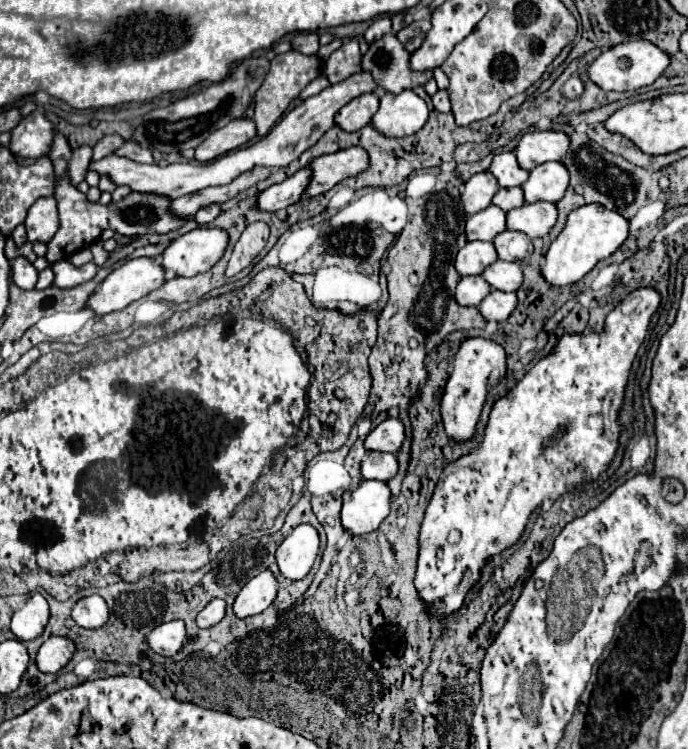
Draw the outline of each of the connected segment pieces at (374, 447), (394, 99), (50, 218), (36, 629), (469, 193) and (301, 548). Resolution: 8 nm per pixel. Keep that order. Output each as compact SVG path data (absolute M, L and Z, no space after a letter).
M386 419L382 421L366 439L364 447L370 451L384 451L384 453L398 453L406 439L404 423L400 419Z
M406 89L400 95L384 93L370 125L386 137L406 137L420 131L426 119L428 105L414 91Z
M42 197L38 199L24 221L28 229L28 241L50 241L54 233L58 231L58 209L56 209L56 199L54 197Z
M34 593L14 613L14 617L12 617L12 633L20 641L36 639L36 637L40 637L44 633L48 617L50 617L50 611L48 611L46 599L40 593Z
M490 171L476 173L474 177L470 177L462 189L462 203L464 203L466 213L474 215L474 213L486 209L492 203L492 197L496 195L498 189L500 189L500 185Z
M298 525L278 547L276 561L280 573L290 581L304 579L320 551L320 537L312 525Z

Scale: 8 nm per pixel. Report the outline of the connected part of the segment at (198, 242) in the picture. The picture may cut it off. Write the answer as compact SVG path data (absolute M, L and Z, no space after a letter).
M198 227L174 239L162 253L164 269L192 277L214 267L228 245L228 233L218 227Z

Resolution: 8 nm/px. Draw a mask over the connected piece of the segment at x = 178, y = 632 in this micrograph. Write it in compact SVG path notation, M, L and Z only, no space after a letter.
M182 621L162 623L148 637L150 649L158 655L164 655L164 657L176 655L182 649L184 641L186 641L186 627Z

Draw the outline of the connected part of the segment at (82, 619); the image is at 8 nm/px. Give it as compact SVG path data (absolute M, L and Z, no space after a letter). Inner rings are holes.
M100 595L80 599L72 609L72 619L84 629L98 629L108 621L108 607Z

